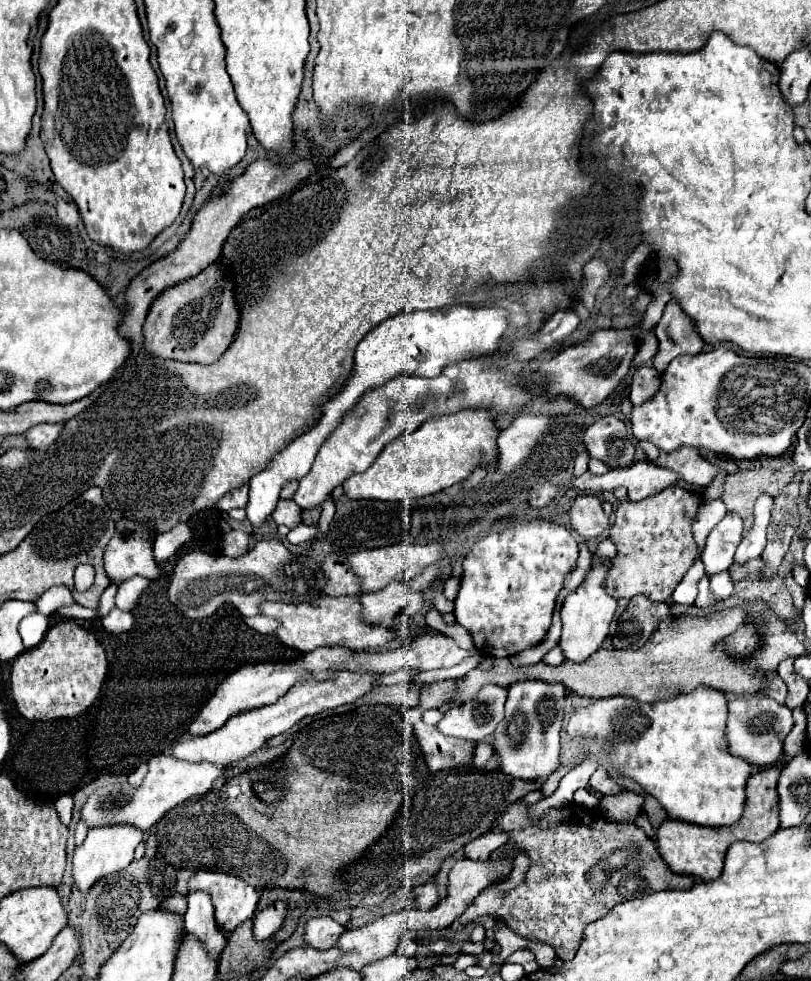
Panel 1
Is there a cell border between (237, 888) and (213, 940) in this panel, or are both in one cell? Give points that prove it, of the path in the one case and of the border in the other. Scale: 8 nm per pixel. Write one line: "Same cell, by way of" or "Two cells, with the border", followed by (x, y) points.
Two cells, with the border (189, 892), (203, 890), (208, 893), (208, 896), (212, 897), (216, 924), (218, 924), (218, 928), (222, 929), (222, 932), (227, 933)

